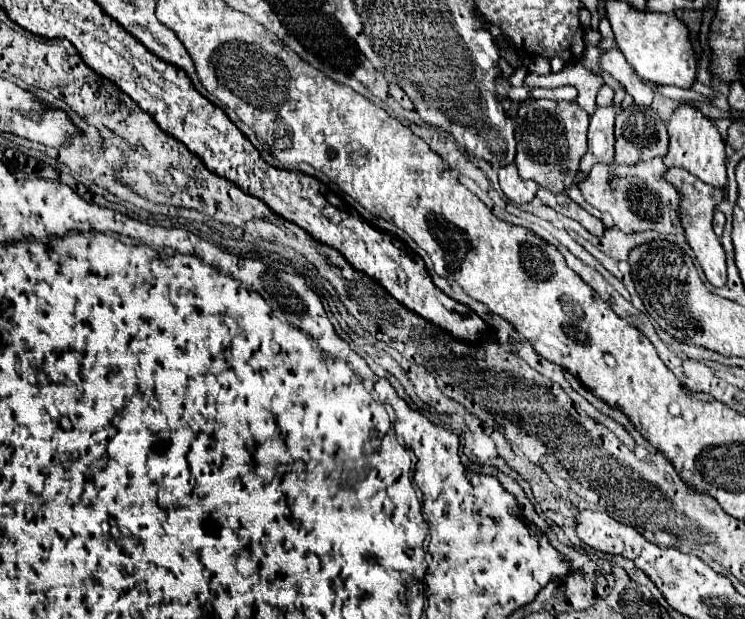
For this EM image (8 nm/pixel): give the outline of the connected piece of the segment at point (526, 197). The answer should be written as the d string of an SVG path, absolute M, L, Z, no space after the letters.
M508 164L504 168L500 168L498 172L498 180L500 180L500 188L502 192L508 196L508 200L516 202L516 204L524 204L524 202L532 202L536 196L538 186L534 182L524 182L518 176L516 164Z

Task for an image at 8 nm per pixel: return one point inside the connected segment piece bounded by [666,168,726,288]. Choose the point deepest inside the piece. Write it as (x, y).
(698, 200)

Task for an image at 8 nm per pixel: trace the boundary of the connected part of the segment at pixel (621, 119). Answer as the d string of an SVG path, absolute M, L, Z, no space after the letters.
M634 104L616 116L616 162L618 164L638 164L642 160L652 160L656 156L664 158L668 152L668 132L666 120L662 120L650 106L642 108Z

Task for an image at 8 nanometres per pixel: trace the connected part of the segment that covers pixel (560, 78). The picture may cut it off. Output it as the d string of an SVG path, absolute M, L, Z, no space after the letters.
M582 62L574 66L564 66L558 74L548 74L548 76L528 74L526 86L510 88L508 98L516 102L524 102L530 96L532 88L556 88L556 86L566 86L566 84L572 84L574 88L578 88L576 102L582 110L586 110L592 116L596 110L596 96L598 96L598 90L604 86L604 80L600 74L590 72Z

